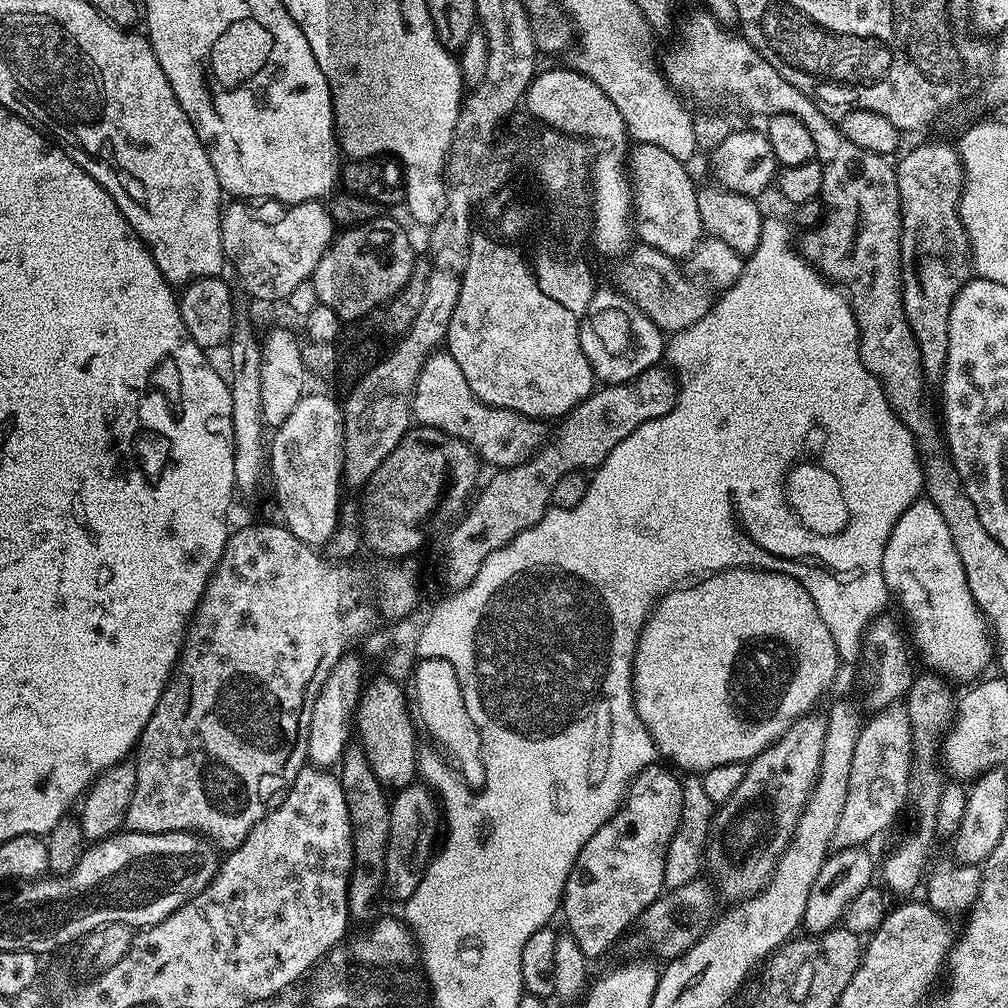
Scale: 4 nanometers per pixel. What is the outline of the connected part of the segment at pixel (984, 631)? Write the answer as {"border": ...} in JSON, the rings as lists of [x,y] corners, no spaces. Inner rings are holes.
{"border":[[[918,499],[900,515],[884,547],[882,574],[884,584],[895,603],[897,600],[901,610],[908,615],[908,624],[912,627],[911,643],[915,651],[916,648],[920,651],[921,658],[932,667],[929,669],[953,681],[975,681],[981,675],[979,672],[987,666],[988,659],[993,659],[994,644],[990,639],[988,622],[970,594],[966,570],[962,570],[962,558],[958,558],[958,550],[954,550],[954,538],[950,538],[950,529],[947,528],[942,514],[938,514],[938,506],[934,506],[932,500]]]}

